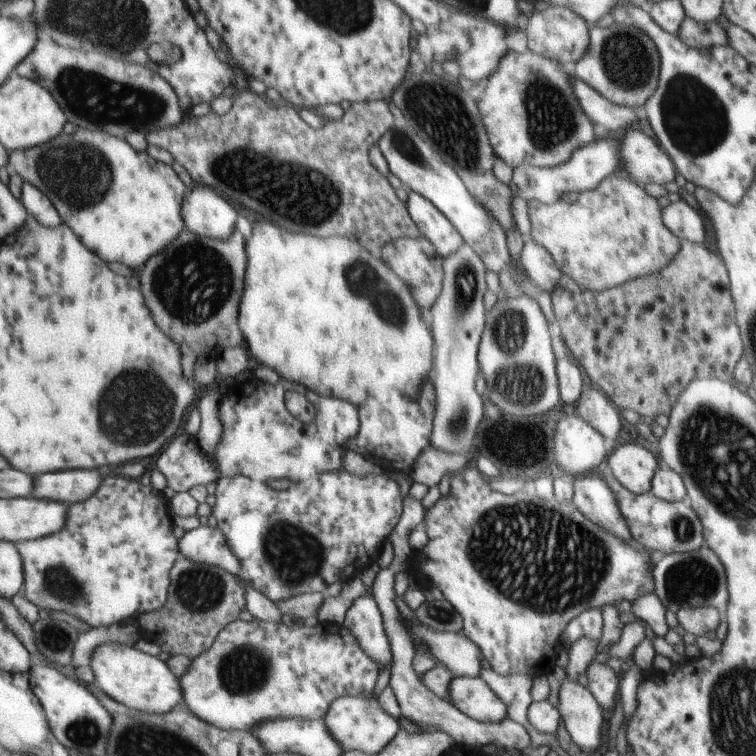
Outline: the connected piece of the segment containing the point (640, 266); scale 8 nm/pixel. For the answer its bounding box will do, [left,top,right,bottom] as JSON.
[528,172,681,291]

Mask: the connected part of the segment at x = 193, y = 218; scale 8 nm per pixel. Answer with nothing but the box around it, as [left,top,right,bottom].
[184,186,238,238]

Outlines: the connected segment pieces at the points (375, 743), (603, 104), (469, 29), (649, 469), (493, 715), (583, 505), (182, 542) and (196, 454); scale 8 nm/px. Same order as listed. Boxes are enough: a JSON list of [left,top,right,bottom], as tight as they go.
[[322,696,400,755],[571,74,636,132],[452,13,509,82],[608,442,659,494],[447,677,506,723],[573,474,633,544],[177,525,241,575],[156,433,218,493]]

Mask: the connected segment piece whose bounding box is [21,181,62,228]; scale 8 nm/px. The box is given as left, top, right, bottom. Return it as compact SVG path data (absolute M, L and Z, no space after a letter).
M23 181L21 203L27 210L27 214L32 215L45 227L52 228L62 223L57 208L50 204L50 200L44 196L43 192L28 181Z

